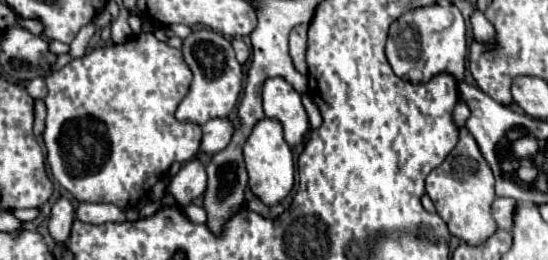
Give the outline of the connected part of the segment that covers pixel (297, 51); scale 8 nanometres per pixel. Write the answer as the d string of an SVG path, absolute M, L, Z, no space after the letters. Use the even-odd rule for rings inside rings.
M299 24L291 30L291 36L289 36L289 56L301 74L307 74L307 64L305 64L307 28L309 28L307 24Z

